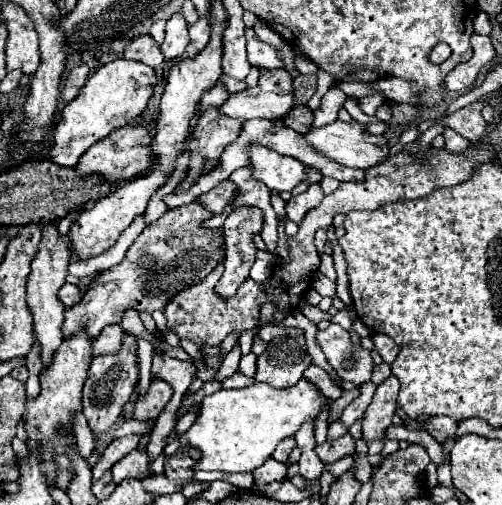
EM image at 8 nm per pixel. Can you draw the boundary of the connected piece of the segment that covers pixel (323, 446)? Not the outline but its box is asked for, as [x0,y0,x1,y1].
[314,435,356,465]

